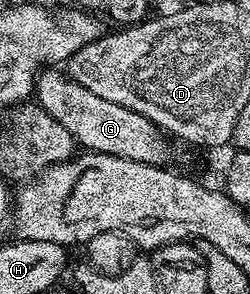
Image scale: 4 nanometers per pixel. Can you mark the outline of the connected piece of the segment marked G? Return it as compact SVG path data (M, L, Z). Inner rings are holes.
M45 68L37 75L35 83L35 101L44 108L71 136L78 147L95 154L123 156L127 160L139 160L143 164L165 166L169 158L170 139L147 116L123 108L123 104L111 104L111 100L102 100L95 92L87 92L83 84L70 78L68 73L57 68Z

